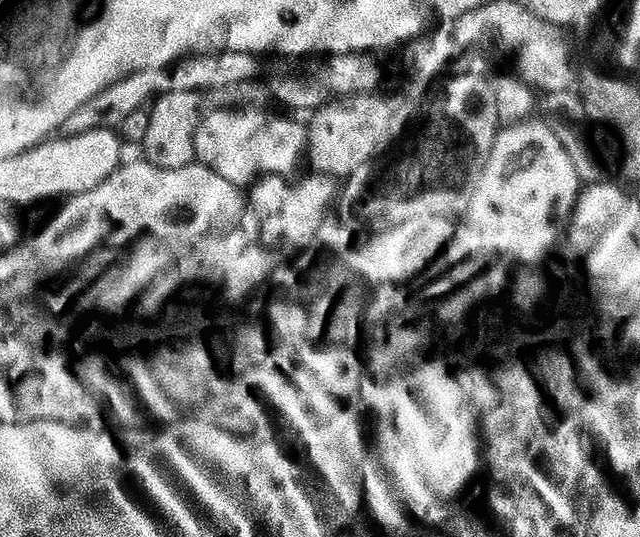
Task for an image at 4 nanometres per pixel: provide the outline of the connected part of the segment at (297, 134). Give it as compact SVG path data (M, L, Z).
M220 109L206 121L206 149L212 152L211 168L234 184L241 187L251 186L263 177L275 173L288 175L300 160L305 160L308 151L308 126L302 120L295 121L295 116L271 113L268 109Z

